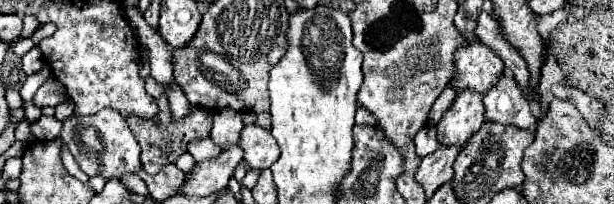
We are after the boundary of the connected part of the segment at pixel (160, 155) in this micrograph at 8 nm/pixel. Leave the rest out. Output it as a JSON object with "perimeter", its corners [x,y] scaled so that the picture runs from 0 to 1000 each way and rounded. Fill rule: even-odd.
{"perimeter":[[[238,377],[238,446],[254,485],[257,505],[257,564],[251,564],[251,583],[225,583],[225,574],[205,574],[208,593],[208,623],[215,632],[221,691],[228,701],[231,721],[231,819],[251,858],[257,848],[270,799],[283,799],[290,760],[296,760],[303,740],[303,701],[309,681],[319,681],[319,672],[339,672],[342,662],[342,632],[345,632],[345,554],[336,544],[336,534],[326,534],[326,525],[313,525],[313,554],[303,574],[303,583],[293,583],[293,593],[283,593],[277,574],[277,534],[274,534],[274,495],[267,475],[267,436],[248,387],[248,377]]]}

